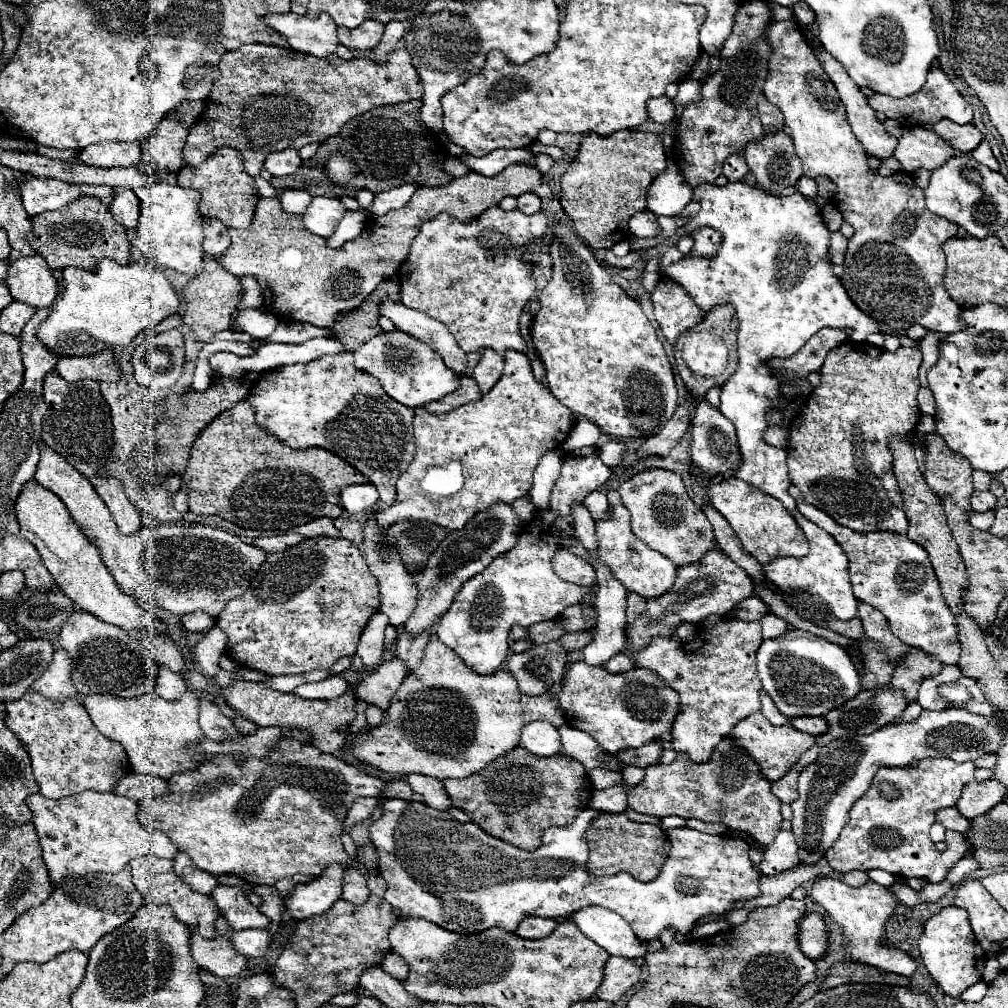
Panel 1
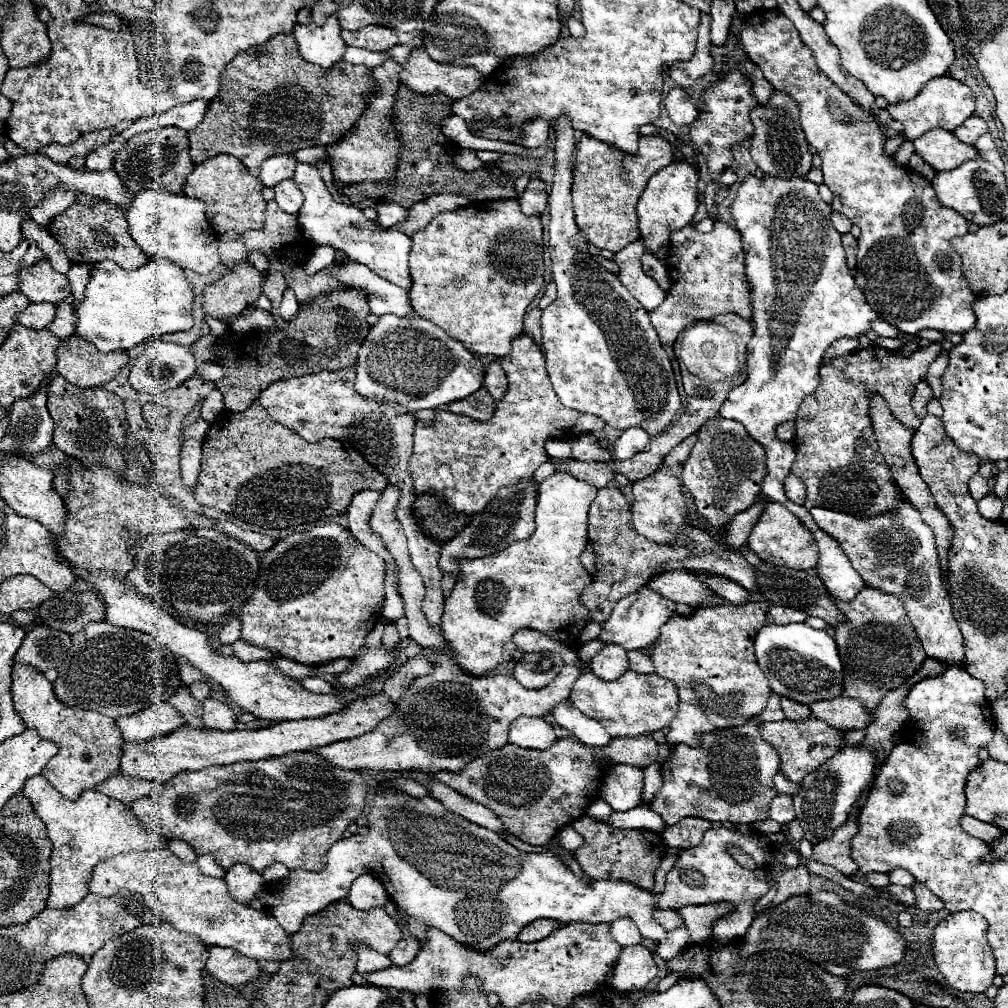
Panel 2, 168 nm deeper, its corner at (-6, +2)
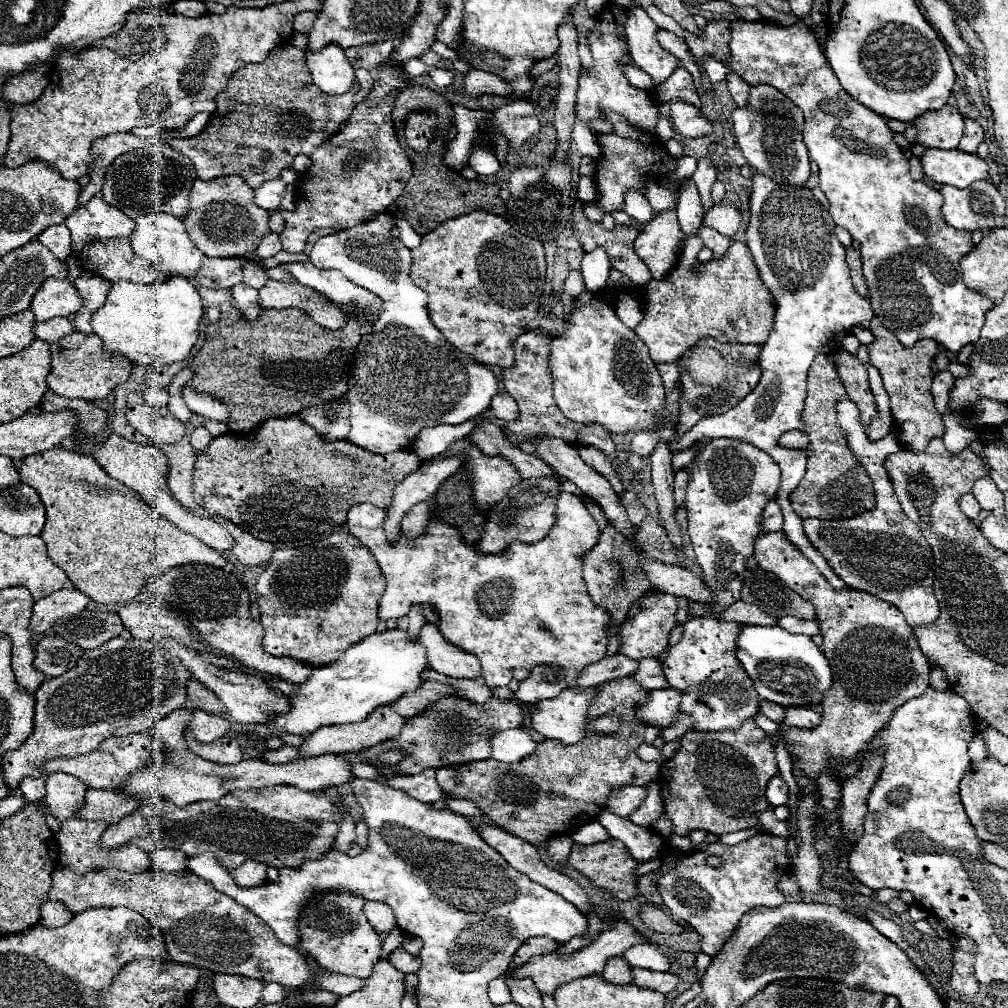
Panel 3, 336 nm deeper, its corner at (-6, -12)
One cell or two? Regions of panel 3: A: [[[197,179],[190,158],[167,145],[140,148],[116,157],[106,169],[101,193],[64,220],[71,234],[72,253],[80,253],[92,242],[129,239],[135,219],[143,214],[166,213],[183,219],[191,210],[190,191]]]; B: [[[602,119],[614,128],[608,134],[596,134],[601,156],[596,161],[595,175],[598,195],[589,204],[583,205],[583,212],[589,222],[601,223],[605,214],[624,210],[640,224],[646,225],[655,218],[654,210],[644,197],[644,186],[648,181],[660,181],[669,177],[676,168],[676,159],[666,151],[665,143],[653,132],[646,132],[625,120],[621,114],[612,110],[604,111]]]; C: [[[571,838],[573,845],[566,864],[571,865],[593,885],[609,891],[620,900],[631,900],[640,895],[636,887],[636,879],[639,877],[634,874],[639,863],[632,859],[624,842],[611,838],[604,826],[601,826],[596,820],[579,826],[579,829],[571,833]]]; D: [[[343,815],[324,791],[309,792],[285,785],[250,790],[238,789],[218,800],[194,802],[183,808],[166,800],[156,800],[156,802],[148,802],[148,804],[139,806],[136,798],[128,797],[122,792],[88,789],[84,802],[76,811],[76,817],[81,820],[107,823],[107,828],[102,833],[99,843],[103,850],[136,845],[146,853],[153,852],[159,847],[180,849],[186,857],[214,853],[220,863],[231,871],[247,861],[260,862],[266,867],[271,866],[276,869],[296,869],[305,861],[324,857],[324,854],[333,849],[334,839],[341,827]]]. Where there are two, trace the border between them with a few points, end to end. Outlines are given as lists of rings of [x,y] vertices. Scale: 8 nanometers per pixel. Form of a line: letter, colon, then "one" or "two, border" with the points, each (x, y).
A: two, border (101, 193), (102, 198), (110, 205), (134, 219)
B: two, border (642, 193), (629, 190), (623, 198), (624, 209)
C: two, border (610, 838), (607, 837), (587, 845), (577, 843), (573, 845)
D: two, border (138, 807), (114, 823), (107, 825)

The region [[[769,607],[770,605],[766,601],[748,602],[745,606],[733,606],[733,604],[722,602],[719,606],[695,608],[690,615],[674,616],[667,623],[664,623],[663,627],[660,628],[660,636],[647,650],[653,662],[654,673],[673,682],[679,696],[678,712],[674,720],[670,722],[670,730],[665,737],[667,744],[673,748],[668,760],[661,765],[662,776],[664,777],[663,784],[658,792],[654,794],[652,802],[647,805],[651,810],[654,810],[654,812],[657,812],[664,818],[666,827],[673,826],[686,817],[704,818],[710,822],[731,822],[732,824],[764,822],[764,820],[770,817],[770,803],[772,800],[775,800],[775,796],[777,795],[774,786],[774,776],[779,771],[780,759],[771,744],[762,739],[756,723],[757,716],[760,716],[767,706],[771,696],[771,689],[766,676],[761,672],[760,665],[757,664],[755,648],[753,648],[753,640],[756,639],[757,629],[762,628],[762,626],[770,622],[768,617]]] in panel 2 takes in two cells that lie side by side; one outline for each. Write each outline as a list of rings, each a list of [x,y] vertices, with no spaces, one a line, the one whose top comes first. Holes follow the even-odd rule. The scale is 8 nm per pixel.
[[[722,602],[719,606],[699,607],[687,616],[674,616],[660,628],[660,636],[647,650],[654,666],[654,673],[676,686],[679,696],[679,709],[670,722],[670,730],[666,735],[667,744],[671,747],[687,744],[692,748],[699,747],[704,734],[723,728],[744,725],[748,720],[757,720],[764,712],[771,696],[768,680],[760,665],[757,664],[753,640],[757,629],[769,623],[769,603],[748,602],[745,606],[733,606]]]
[[[748,720],[744,725],[714,730],[704,734],[701,745],[696,748],[687,744],[673,746],[671,755],[662,763],[663,784],[647,806],[664,818],[666,827],[673,826],[686,817],[704,818],[710,822],[731,822],[732,824],[752,824],[764,822],[770,817],[770,803],[777,791],[774,776],[779,771],[778,753],[760,735],[756,720]]]

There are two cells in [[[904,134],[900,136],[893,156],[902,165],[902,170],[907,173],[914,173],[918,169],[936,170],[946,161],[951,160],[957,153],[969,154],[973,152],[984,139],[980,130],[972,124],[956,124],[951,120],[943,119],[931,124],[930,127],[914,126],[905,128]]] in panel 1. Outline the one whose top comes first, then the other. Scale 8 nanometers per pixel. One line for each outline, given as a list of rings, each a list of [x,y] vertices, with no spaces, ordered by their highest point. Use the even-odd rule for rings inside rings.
[[[943,119],[931,124],[929,127],[935,134],[946,139],[946,143],[952,146],[957,153],[969,154],[973,152],[984,139],[980,130],[972,124],[956,124],[951,120]]]
[[[914,126],[903,131],[893,156],[900,162],[904,172],[912,174],[921,168],[933,171],[957,155],[946,139],[929,127]]]

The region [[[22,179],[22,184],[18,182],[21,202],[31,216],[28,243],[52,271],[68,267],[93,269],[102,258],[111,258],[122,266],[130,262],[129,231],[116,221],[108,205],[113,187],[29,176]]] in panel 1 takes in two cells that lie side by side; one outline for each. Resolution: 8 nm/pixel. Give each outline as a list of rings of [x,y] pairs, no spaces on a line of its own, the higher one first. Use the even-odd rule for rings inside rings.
[[[24,176],[22,184],[18,182],[21,202],[28,216],[50,210],[61,210],[78,198],[94,196],[100,200],[111,199],[113,187],[105,185],[72,184],[62,180]]]
[[[86,196],[64,206],[64,209],[50,210],[31,217],[31,232],[27,237],[28,243],[37,249],[38,255],[46,260],[53,271],[68,267],[93,269],[102,258],[111,258],[125,266],[131,257],[128,234],[128,229],[110,213],[108,202]]]

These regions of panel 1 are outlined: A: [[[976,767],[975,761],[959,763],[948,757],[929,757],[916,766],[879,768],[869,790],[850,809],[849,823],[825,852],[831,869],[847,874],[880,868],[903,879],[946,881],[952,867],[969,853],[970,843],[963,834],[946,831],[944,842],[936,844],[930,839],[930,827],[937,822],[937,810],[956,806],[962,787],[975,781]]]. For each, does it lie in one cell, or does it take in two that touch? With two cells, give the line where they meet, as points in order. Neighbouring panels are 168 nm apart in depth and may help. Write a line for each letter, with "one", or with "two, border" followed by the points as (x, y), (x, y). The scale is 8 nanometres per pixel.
A: one

